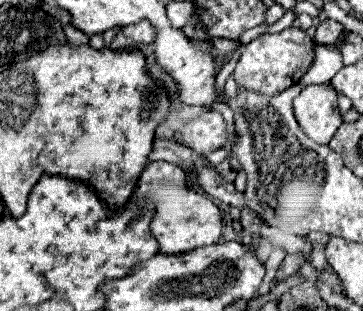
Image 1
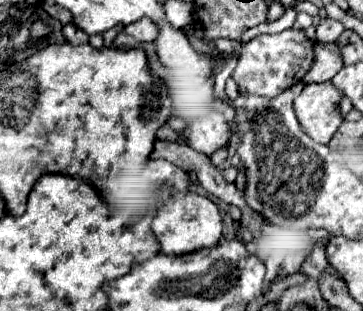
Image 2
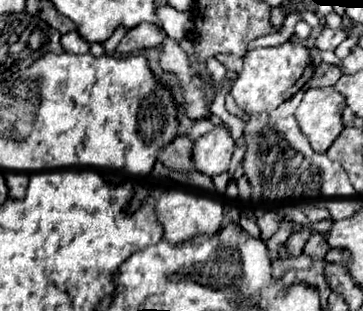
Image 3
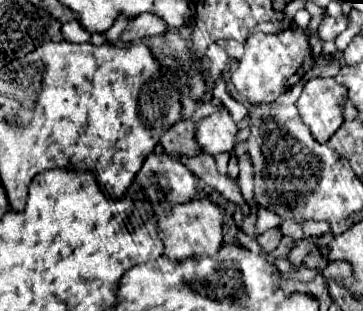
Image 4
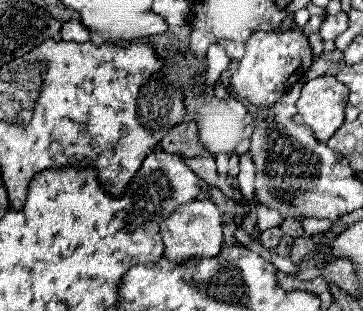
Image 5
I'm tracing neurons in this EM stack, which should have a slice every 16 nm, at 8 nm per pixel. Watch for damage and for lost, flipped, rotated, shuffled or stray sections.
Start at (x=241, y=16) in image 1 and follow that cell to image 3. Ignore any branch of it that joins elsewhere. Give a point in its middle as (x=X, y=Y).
(x=229, y=23)

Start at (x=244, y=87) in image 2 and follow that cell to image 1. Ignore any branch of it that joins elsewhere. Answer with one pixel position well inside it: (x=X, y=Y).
(x=273, y=62)

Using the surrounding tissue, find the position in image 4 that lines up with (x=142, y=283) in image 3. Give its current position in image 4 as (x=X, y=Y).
(x=141, y=296)

